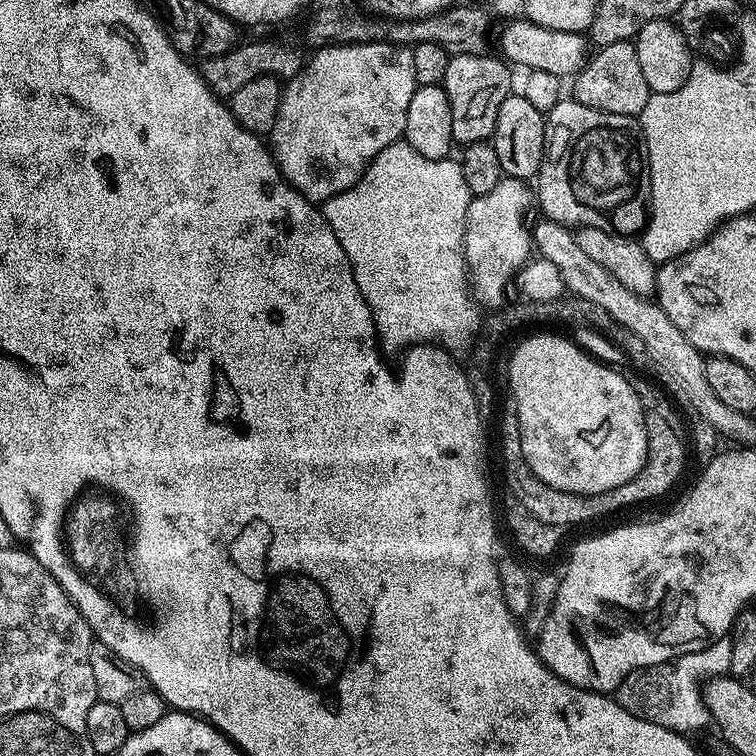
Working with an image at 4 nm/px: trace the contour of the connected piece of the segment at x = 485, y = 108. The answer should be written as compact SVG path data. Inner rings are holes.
M460 53L448 57L442 87L449 100L453 122L452 139L457 145L467 146L479 140L492 139L494 122L498 122L498 110L513 91L511 72L513 69L499 55L497 56Z

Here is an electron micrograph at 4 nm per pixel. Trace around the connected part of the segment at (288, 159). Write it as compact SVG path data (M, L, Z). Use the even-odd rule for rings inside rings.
M341 43L313 51L311 56L312 61L310 61L309 64L307 61L307 63L301 67L300 73L283 85L280 94L278 114L276 115L276 121L270 133L270 151L273 158L276 159L276 165L280 168L280 175L283 176L296 191L304 195L305 200L309 202L323 202L330 199L332 196L342 194L347 188L353 188L360 180L360 175L372 165L374 157L378 154L382 154L382 150L386 150L386 146L397 143L397 141L403 137L410 100L414 97L418 85L414 78L414 54L412 53L412 48L403 44Z

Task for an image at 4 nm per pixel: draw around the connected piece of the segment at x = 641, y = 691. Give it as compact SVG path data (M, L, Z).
M725 638L714 642L705 651L691 652L685 656L677 656L675 660L667 660L649 668L639 668L620 683L614 698L626 710L630 710L630 714L646 722L654 722L654 726L666 726L666 730L693 734L692 732L709 727L710 724L702 685L707 678L723 676L728 672L731 653L732 641Z

